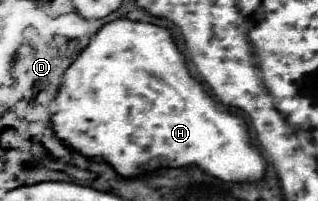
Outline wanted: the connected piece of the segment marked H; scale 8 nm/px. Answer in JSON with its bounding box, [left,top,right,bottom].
[50,18,266,182]

